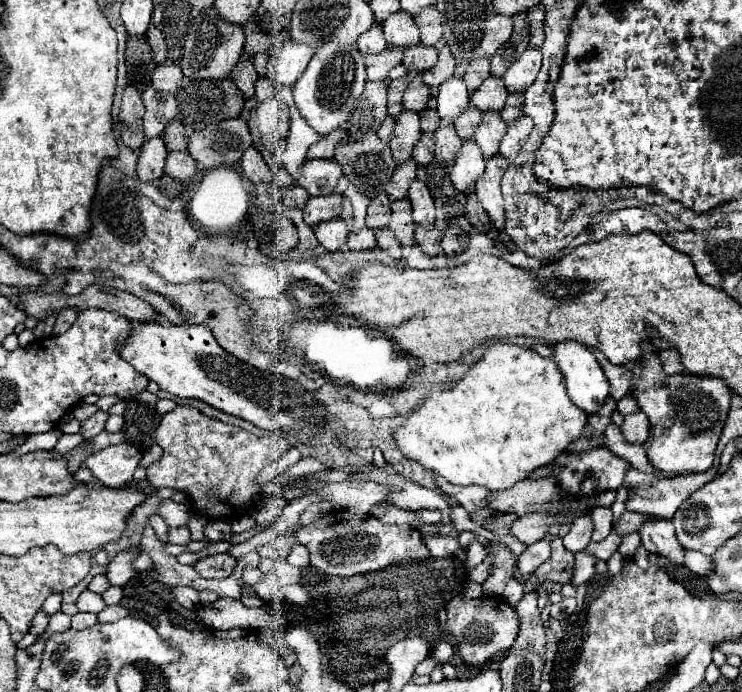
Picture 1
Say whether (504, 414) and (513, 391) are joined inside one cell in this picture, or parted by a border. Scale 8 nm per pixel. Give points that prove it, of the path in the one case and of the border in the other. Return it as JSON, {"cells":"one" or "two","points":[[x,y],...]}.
{"cells":"one","points":[[509,403]]}

